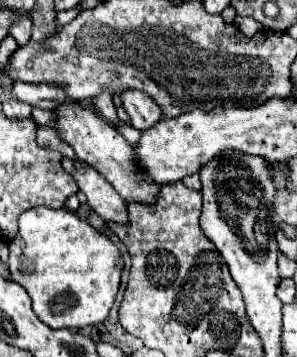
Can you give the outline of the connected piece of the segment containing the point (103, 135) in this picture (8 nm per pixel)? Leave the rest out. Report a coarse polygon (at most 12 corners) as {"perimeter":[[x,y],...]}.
{"perimeter":[[65,100],[53,128],[123,200],[155,202],[133,146],[99,114]]}

